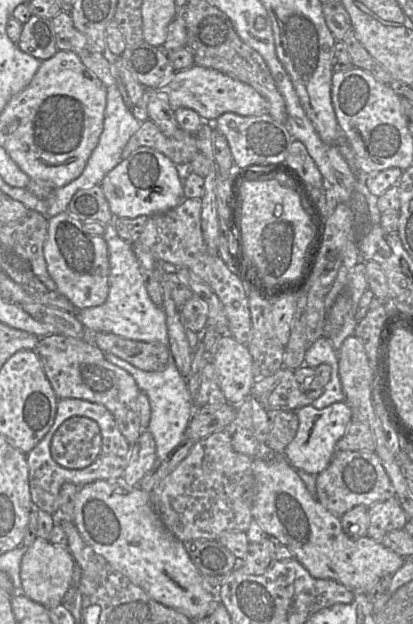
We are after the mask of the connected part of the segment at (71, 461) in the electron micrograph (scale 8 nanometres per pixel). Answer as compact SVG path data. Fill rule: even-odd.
M72 417L55 431L50 453L61 467L84 469L97 459L101 446L102 435L98 424L87 417Z

